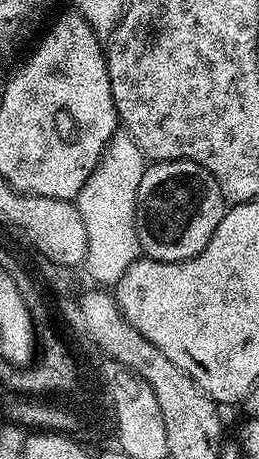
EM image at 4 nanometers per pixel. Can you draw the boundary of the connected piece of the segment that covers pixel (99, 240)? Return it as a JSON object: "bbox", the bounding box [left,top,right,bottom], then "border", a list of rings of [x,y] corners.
{"bbox":[76,134,148,286],"border":[[[125,134],[115,135],[102,151],[98,164],[79,190],[76,203],[87,234],[87,250],[84,269],[98,286],[117,285],[119,278],[134,260],[139,259],[136,234],[136,202],[140,190],[140,178],[144,178],[148,161],[136,142]]]}

